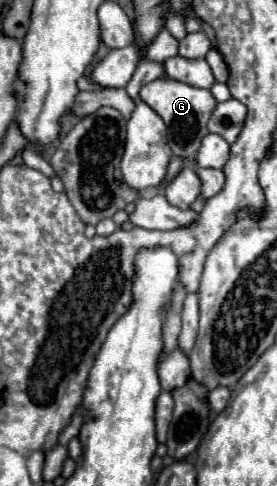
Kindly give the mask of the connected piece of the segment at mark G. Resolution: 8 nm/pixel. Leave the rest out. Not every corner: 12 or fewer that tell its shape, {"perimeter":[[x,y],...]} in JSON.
{"perimeter":[[169,78],[139,96],[163,118],[171,154],[195,166],[211,92]]}

